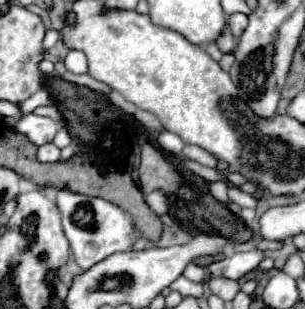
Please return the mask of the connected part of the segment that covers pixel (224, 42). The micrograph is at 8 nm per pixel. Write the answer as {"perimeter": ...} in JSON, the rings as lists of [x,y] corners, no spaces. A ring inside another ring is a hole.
{"perimeter":[[[225,24],[223,32],[219,34],[217,38],[217,46],[221,48],[221,52],[231,52],[235,48],[235,40],[233,40],[233,34],[231,34],[231,28]]]}

